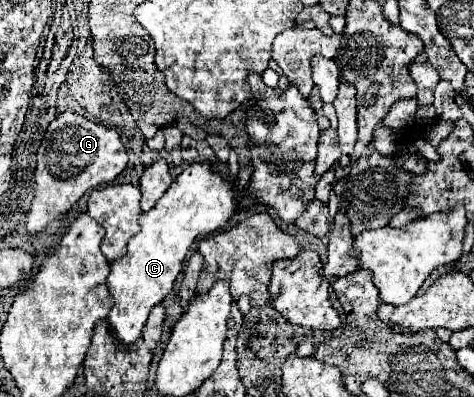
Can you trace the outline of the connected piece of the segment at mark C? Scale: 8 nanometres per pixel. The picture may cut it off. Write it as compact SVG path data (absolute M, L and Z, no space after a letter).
M195 162L179 174L149 212L139 216L139 234L129 240L127 254L111 262L111 272L107 276L107 288L113 296L113 308L107 322L111 334L121 344L129 346L141 336L149 310L171 292L193 240L221 228L235 208L237 198L233 196L233 186L211 172L207 162Z

